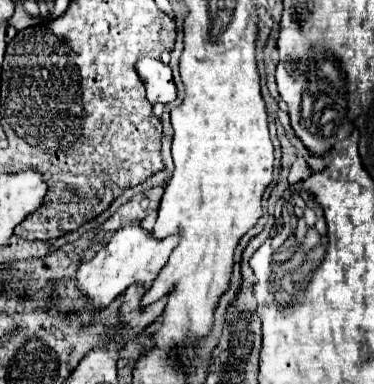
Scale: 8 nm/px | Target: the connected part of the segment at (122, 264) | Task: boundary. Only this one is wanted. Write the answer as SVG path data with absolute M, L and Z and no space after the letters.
M130 221L112 233L110 241L94 255L94 259L80 265L76 275L78 287L90 297L94 307L106 307L114 297L122 295L126 287L130 287L132 283L142 283L150 287L152 281L158 277L160 269L166 265L178 241L180 241L178 233L158 239L150 231L144 231L140 221Z

